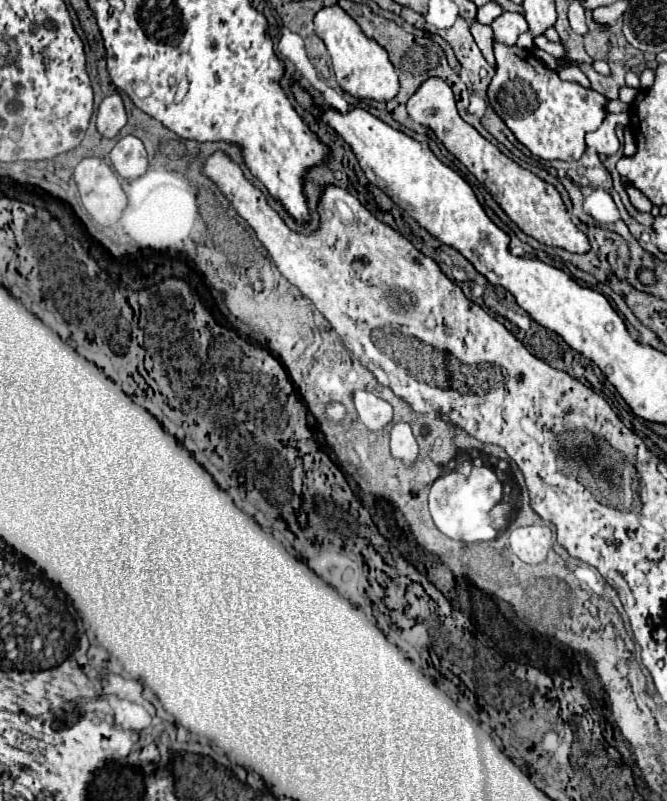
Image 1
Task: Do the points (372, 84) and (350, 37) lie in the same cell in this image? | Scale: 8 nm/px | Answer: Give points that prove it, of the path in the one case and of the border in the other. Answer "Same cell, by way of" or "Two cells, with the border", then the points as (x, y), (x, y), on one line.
Same cell, by way of (366, 60)

